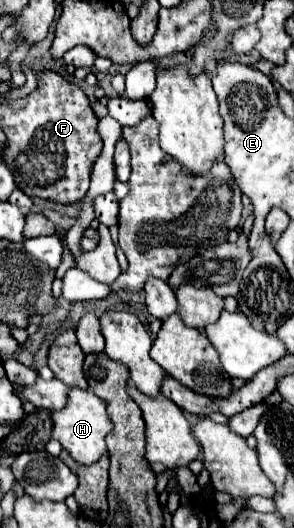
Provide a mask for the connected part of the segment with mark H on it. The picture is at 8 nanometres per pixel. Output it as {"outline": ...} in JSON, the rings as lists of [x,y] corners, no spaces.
{"outline":[[[72,388],[68,394],[68,404],[62,410],[52,412],[52,422],[52,438],[56,438],[76,462],[94,464],[102,454],[108,452],[106,436],[112,432],[112,420],[106,414],[106,404],[90,388]]]}

